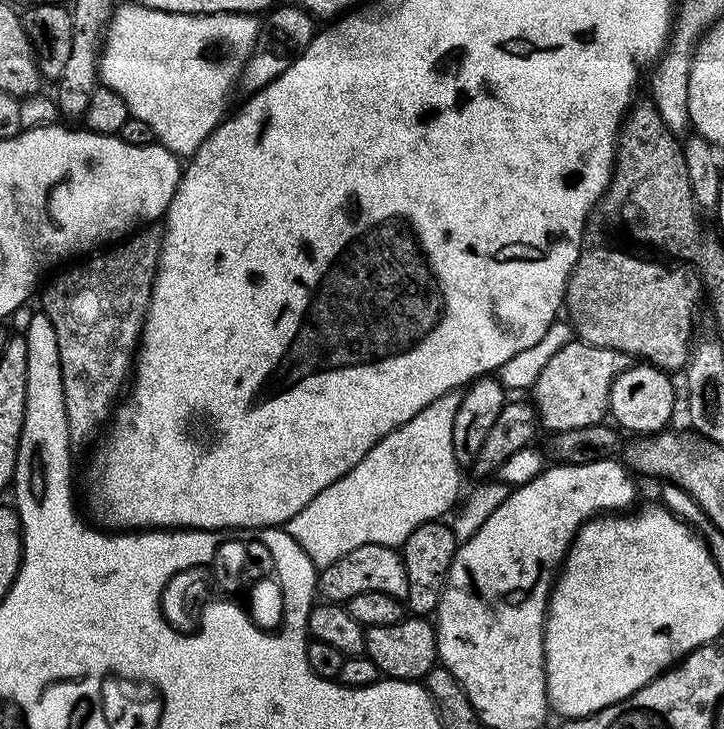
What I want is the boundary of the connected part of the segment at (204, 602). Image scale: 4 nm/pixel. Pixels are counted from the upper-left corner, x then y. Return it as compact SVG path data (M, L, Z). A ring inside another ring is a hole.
M264 528L212 530L212 552L208 552L208 556L200 556L200 560L176 568L172 576L164 576L164 584L160 584L160 592L156 592L156 616L164 620L168 632L192 640L192 636L204 632L204 612L208 612L212 604L228 604L228 608L236 608L236 612L252 624L252 632L274 632L278 616L272 613L268 600L280 600L280 583L276 556L272 556L272 544L264 540Z

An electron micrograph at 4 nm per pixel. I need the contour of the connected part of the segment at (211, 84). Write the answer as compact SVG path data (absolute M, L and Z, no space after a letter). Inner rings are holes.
M128 2L115 9L106 24L106 31L102 36L102 47L100 50L100 70L99 79L102 81L103 87L114 90L126 102L129 113L135 119L147 122L150 130L154 130L156 140L163 144L165 148L175 152L177 157L188 158L192 153L202 146L202 142L206 142L206 138L220 125L221 120L225 119L224 103L228 100L228 95L232 92L232 87L237 87L240 74L244 70L244 64L251 58L252 53L257 51L258 44L256 39L260 34L256 29L260 24L255 15L245 14L242 12L223 12L222 14L210 14L209 16L187 16L186 14L178 14L177 12L163 12L162 10L154 10L153 8L143 8L134 2ZM220 44L220 57L217 60L207 60L204 55L207 54L208 48L216 48Z

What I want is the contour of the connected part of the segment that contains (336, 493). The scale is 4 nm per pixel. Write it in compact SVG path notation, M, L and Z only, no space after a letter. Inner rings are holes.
M457 390L434 398L410 422L390 430L358 466L288 520L290 538L306 550L317 569L330 566L358 546L377 544L399 549L418 526L447 517L457 507L462 468L454 458L454 414L458 414L463 397L463 391Z

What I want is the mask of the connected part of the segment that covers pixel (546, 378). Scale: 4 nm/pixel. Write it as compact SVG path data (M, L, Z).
M579 338L573 339L549 358L530 389L539 423L543 427L545 424L549 433L578 430L601 423L609 415L608 399L614 378L628 367L630 358L625 352L615 352L585 344Z

